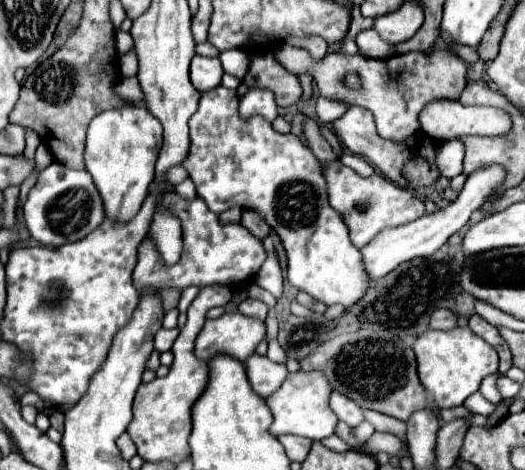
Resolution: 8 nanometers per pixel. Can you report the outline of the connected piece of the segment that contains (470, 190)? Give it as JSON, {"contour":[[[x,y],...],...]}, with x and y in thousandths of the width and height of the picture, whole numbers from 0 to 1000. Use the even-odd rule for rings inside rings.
{"contour":[[[922,353],[891,374],[872,421],[865,430],[857,430],[850,443],[838,443],[823,455],[808,455],[804,464],[796,464],[781,477],[750,481],[750,485],[739,485],[739,489],[728,489],[724,498],[716,498],[716,506],[709,506],[709,515],[701,515],[701,523],[686,528],[693,574],[697,574],[701,591],[720,596],[720,591],[735,587],[739,579],[747,579],[766,557],[777,557],[785,549],[811,549],[811,545],[827,540],[865,494],[872,494],[895,468],[895,455],[903,447],[918,443],[918,434],[930,426],[930,417],[956,387],[960,387],[960,353]]]}

